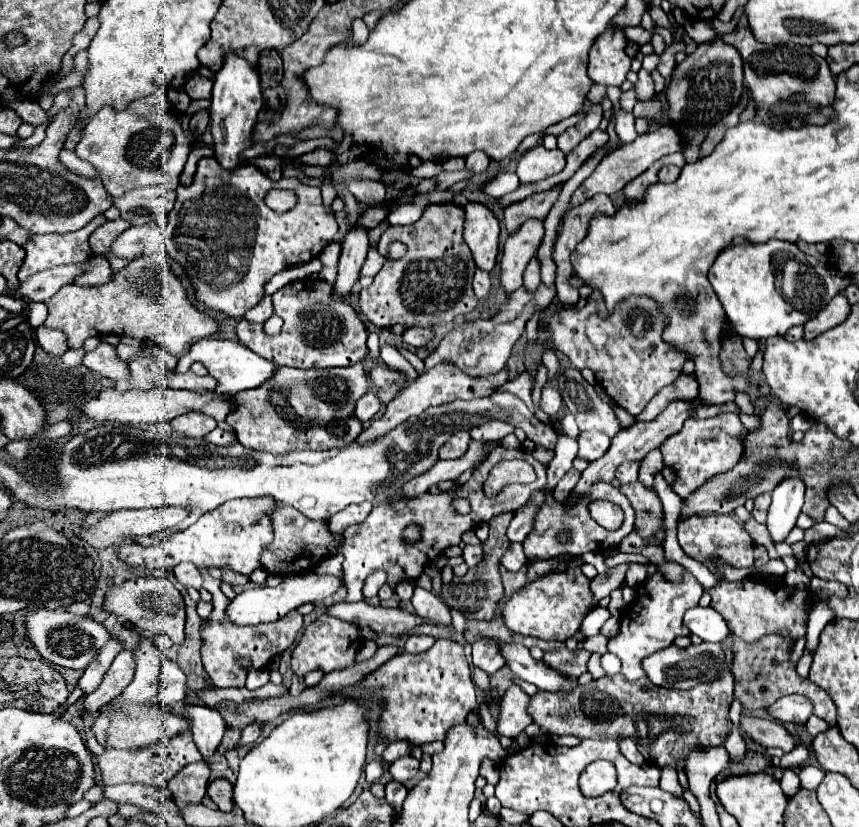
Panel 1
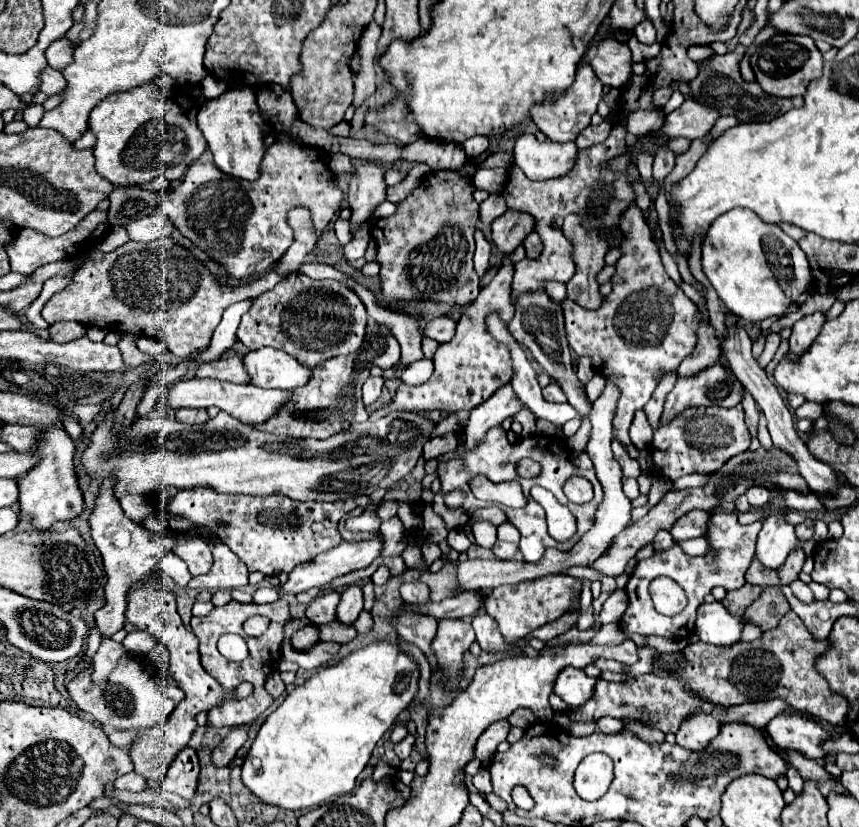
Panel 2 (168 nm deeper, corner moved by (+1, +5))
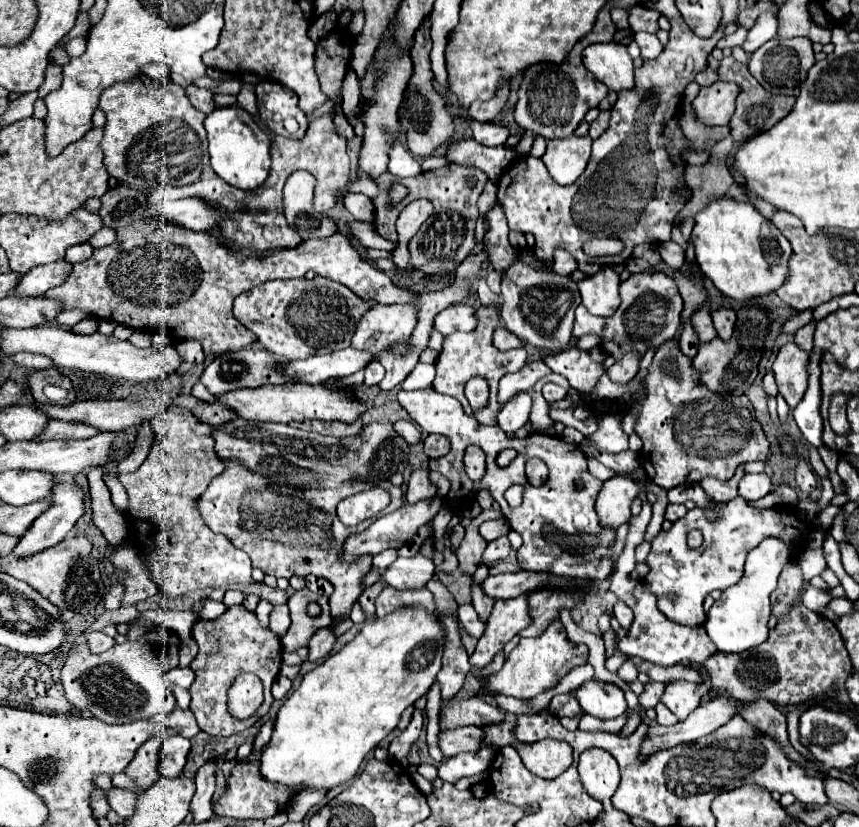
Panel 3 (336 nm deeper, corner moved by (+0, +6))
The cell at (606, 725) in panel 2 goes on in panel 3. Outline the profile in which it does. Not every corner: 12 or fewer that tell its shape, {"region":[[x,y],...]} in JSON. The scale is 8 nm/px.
{"region":[[572,693],[556,695],[548,707],[558,717],[574,717],[582,709]]}

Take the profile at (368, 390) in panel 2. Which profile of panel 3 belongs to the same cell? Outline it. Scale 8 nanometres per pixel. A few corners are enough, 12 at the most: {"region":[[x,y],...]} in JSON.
{"region":[[380,361],[366,367],[366,385],[378,385],[384,377]]}

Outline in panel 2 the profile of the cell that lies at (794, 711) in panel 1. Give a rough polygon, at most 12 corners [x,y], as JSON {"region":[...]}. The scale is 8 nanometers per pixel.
{"region":[[773,698],[753,704],[729,706],[731,722],[745,720],[755,728],[783,714],[785,700]]}

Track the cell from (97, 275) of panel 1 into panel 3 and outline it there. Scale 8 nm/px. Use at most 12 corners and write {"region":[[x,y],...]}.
{"region":[[64,259],[38,265],[14,293],[40,297],[64,283],[72,265]]}

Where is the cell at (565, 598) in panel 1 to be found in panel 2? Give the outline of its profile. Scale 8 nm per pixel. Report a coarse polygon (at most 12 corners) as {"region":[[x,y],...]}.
{"region":[[579,578],[495,588],[485,610],[513,642],[577,602]]}

